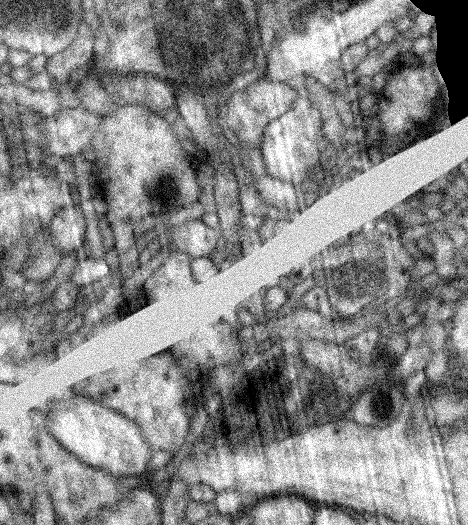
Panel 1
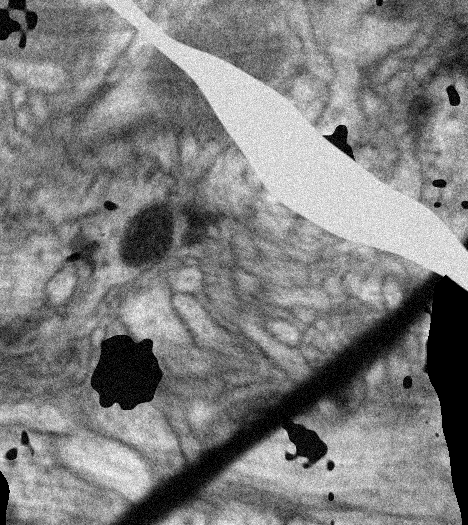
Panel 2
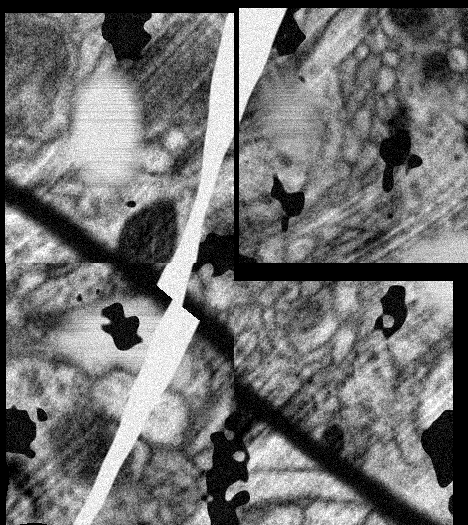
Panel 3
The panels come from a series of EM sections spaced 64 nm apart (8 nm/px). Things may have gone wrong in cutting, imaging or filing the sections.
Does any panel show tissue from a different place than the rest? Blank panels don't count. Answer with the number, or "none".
none

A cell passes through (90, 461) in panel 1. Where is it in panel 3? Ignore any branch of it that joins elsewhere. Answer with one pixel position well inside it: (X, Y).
(162, 417)

